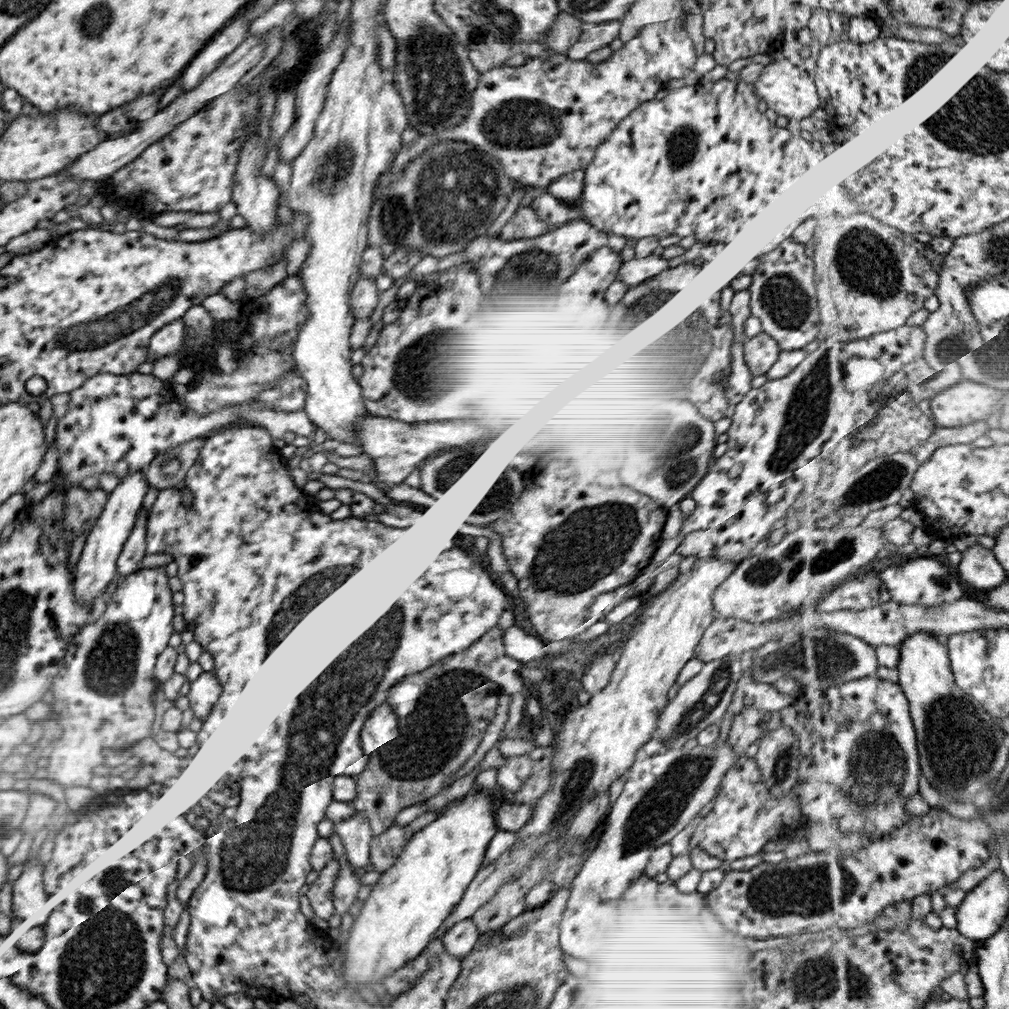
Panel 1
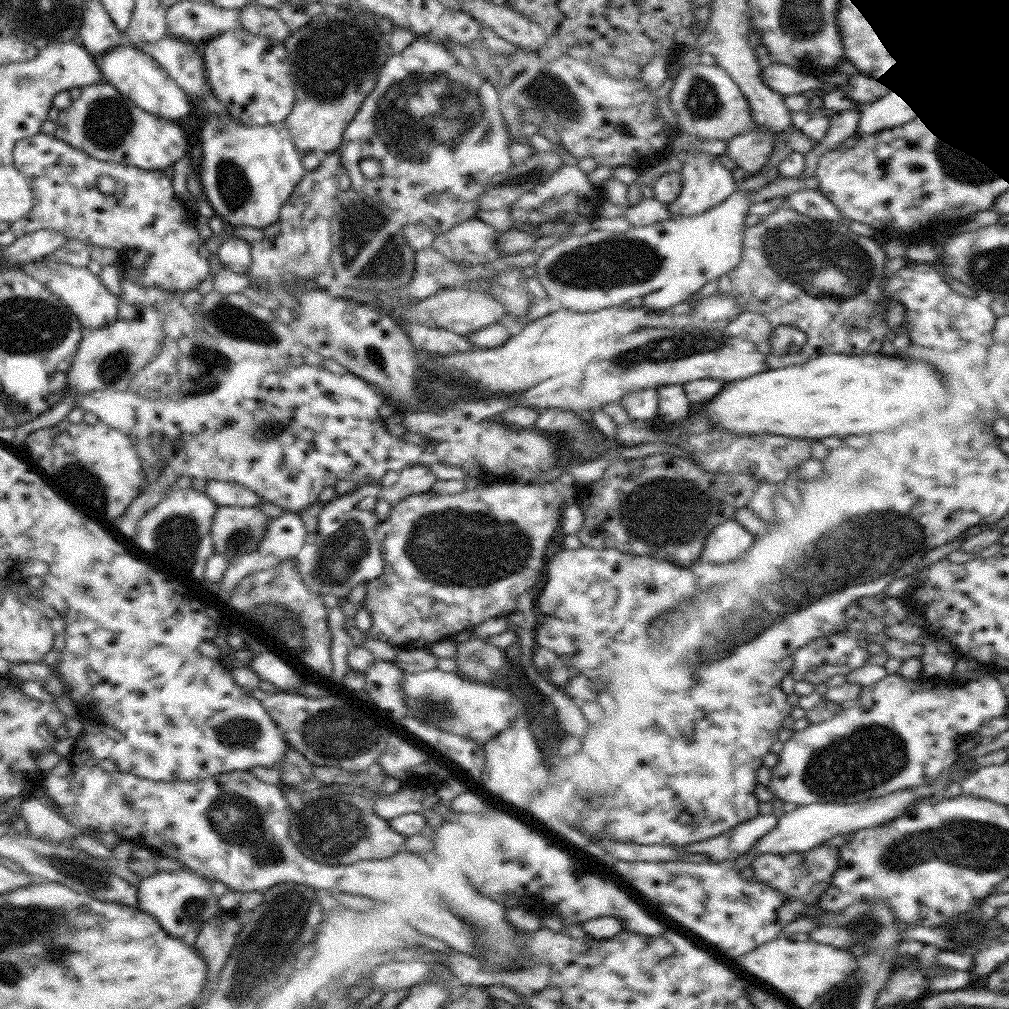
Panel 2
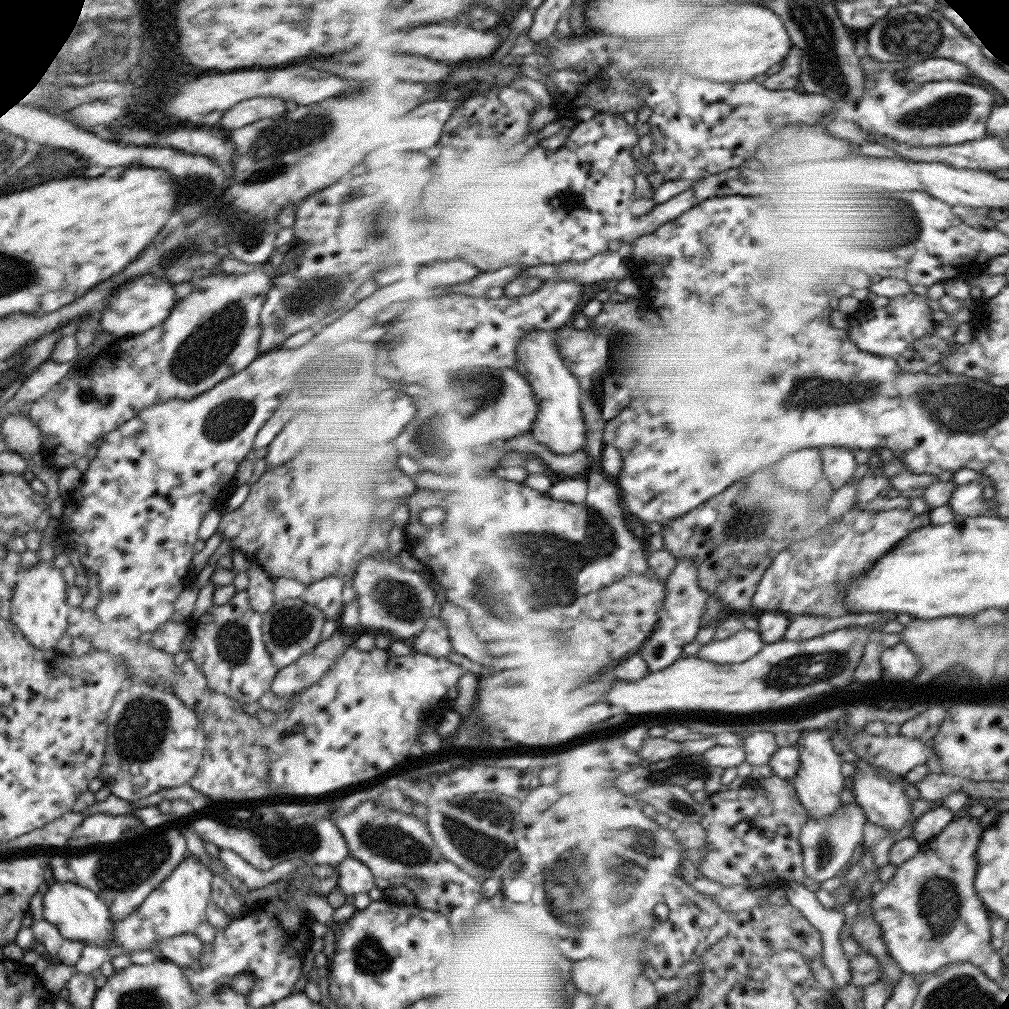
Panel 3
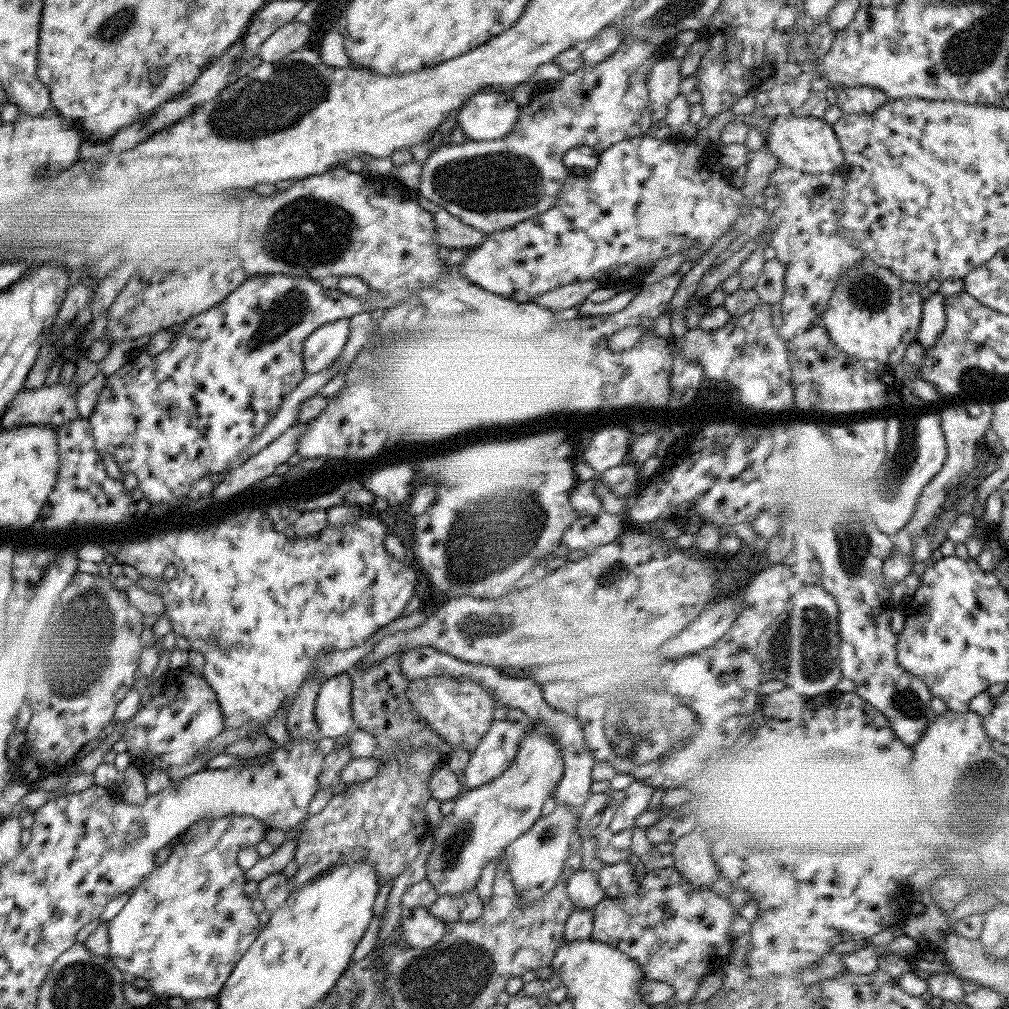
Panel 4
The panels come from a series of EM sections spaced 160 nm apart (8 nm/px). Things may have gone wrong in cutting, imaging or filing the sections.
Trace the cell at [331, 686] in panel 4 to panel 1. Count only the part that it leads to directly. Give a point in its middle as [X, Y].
[377, 737]

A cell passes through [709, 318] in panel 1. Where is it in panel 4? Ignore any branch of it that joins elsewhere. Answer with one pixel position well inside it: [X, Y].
[585, 390]

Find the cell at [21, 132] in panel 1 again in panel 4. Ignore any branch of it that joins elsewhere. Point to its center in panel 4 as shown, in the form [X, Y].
[13, 162]

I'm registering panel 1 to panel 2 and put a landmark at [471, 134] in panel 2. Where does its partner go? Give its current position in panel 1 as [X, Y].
[828, 807]

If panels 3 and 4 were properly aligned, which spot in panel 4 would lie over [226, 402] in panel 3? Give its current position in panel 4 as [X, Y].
[538, 237]

